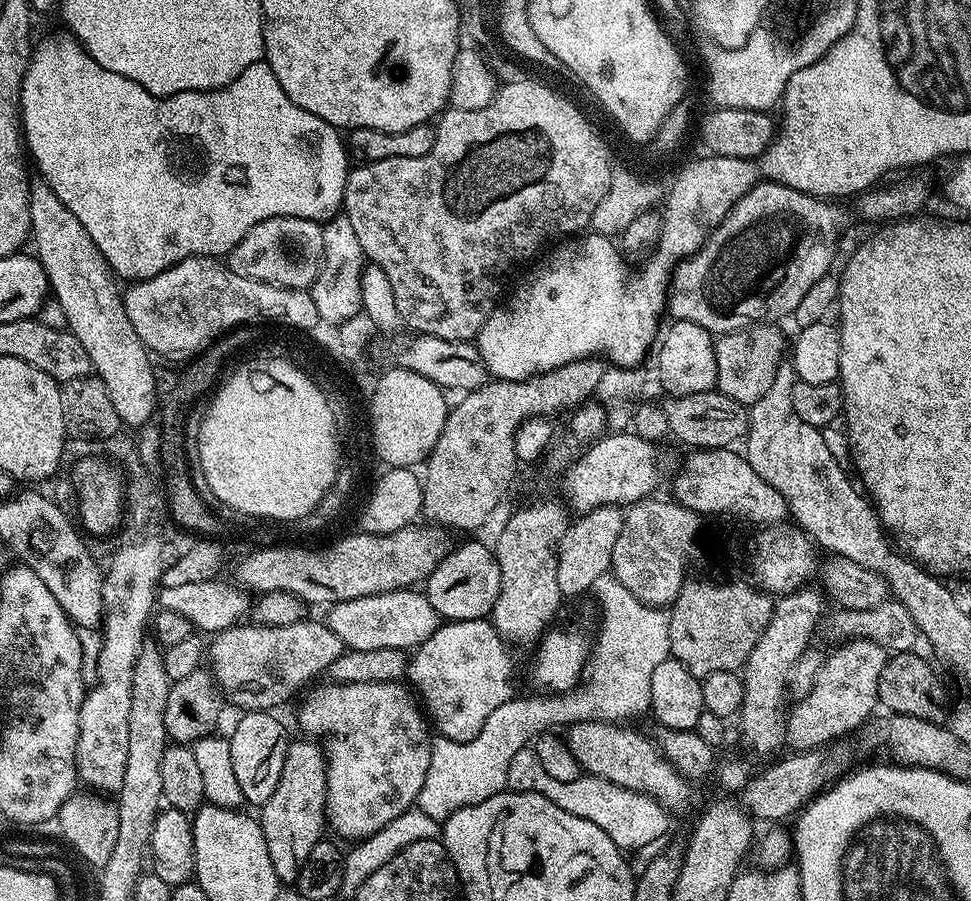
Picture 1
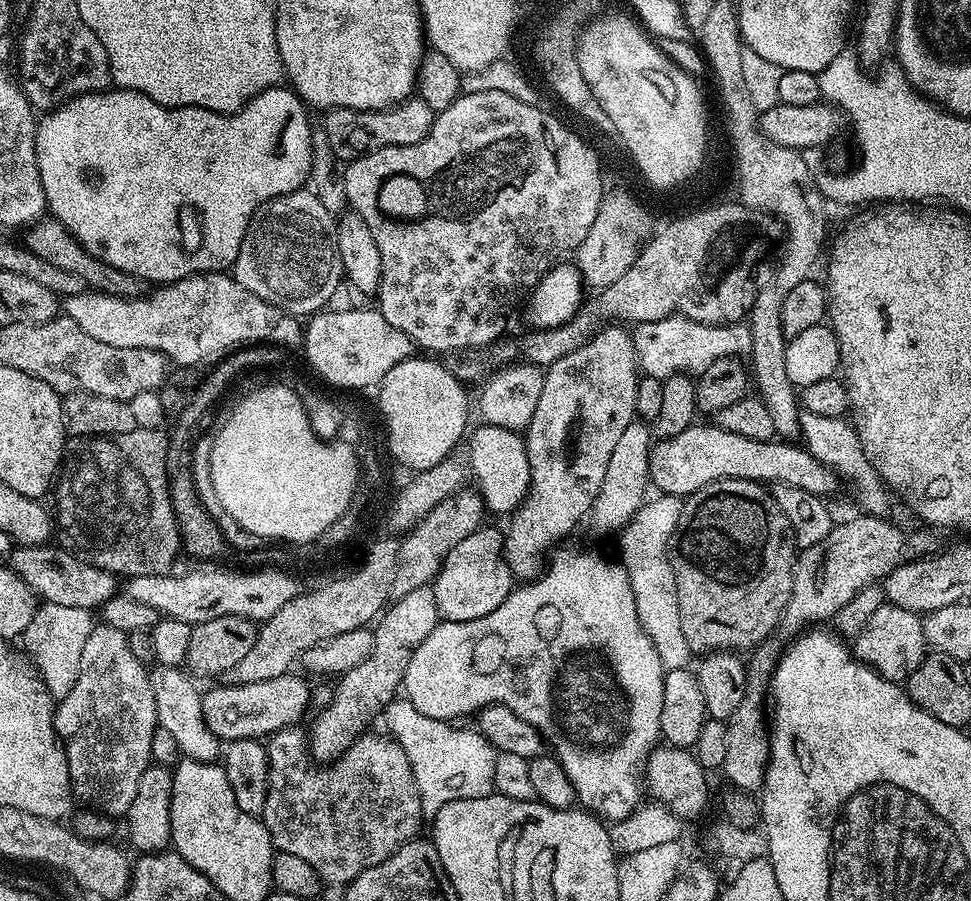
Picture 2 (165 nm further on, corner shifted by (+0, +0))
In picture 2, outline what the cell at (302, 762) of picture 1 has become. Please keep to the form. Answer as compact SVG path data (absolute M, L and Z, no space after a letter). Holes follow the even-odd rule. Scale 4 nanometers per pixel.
M431 586L410 590L410 594L397 596L385 607L375 621L372 634L372 649L366 662L358 662L354 670L346 670L335 681L336 689L331 689L328 703L319 709L312 732L307 733L308 746L313 757L335 758L359 736L369 731L368 723L379 717L401 691L406 666L410 666L412 652L422 646L422 642L436 629L440 620L438 606L434 602Z

